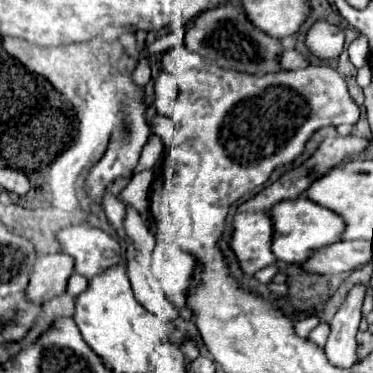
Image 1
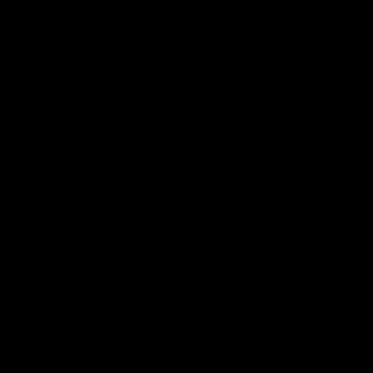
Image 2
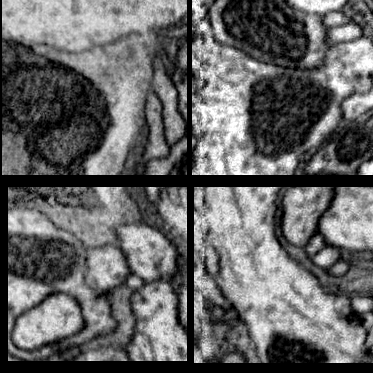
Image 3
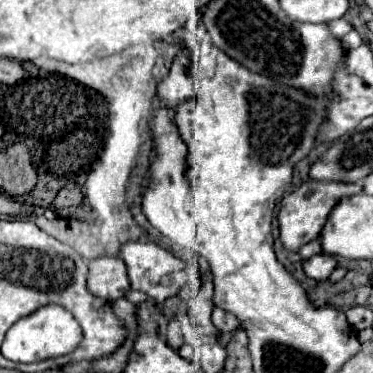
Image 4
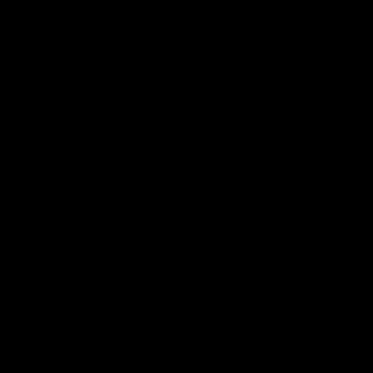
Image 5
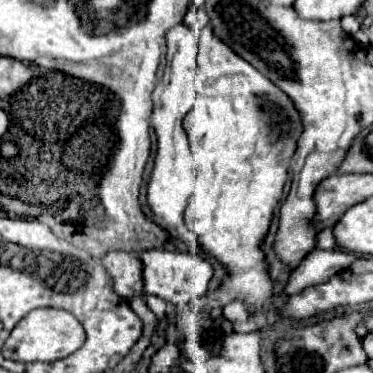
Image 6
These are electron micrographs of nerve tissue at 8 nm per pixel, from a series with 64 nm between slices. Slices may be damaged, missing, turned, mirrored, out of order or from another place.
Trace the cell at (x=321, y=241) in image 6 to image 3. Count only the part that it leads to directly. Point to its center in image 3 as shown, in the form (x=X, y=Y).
(x=317, y=243)

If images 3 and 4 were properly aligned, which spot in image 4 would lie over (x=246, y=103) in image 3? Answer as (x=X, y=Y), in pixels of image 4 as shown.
(x=241, y=115)

